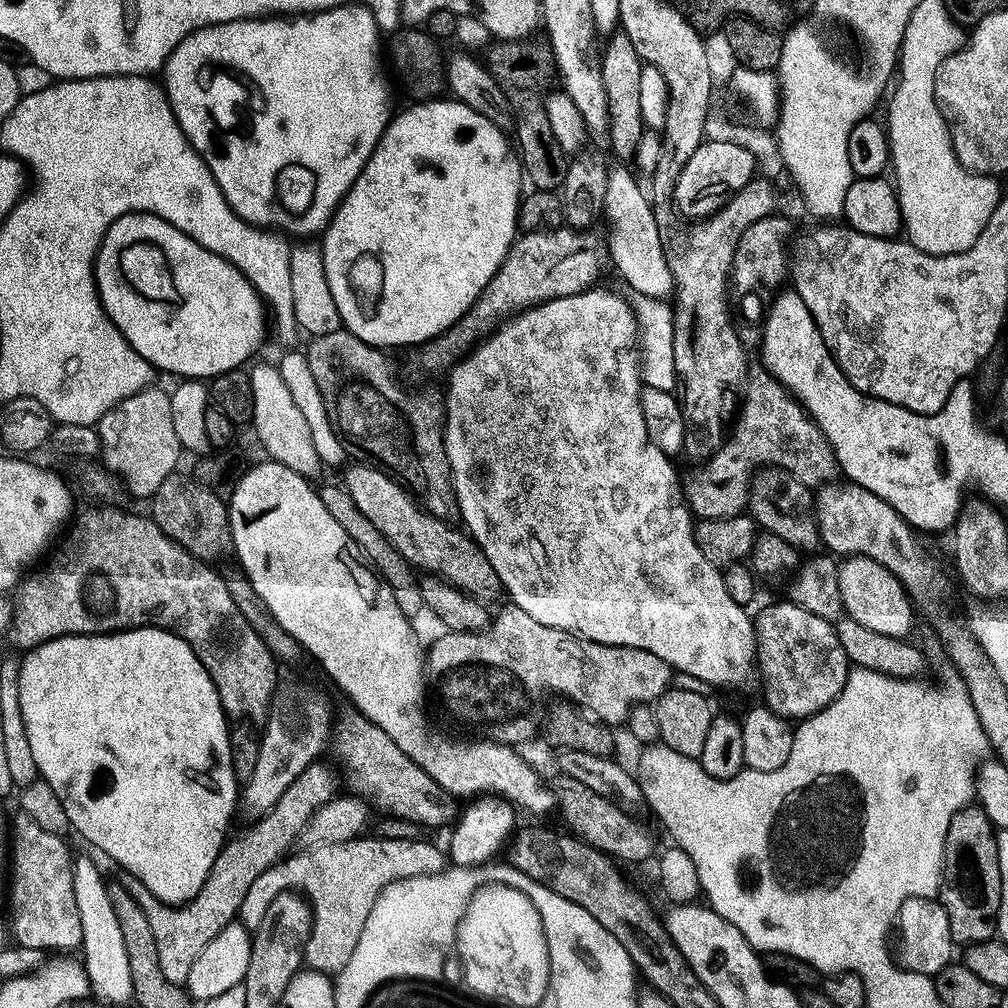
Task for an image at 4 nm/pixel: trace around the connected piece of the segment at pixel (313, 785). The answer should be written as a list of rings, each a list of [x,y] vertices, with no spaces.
[[[317,762],[298,774],[298,778],[290,782],[286,792],[278,798],[278,802],[274,802],[271,810],[252,822],[256,824],[250,825],[245,832],[238,833],[236,837],[233,835],[225,843],[214,866],[210,866],[210,874],[202,890],[198,890],[194,899],[186,904],[164,904],[154,898],[154,894],[150,894],[150,890],[146,890],[146,886],[142,886],[138,878],[134,878],[134,874],[125,871],[119,873],[118,883],[130,890],[134,902],[138,902],[138,906],[146,910],[146,918],[150,918],[150,930],[154,930],[154,942],[158,942],[162,974],[166,974],[170,982],[183,985],[187,981],[190,966],[194,966],[194,958],[198,958],[198,954],[206,950],[206,942],[213,940],[226,925],[239,917],[242,898],[246,898],[246,890],[250,890],[254,878],[258,878],[258,874],[262,874],[270,866],[281,863],[289,855],[288,847],[303,837],[304,827],[316,810],[337,795],[338,776],[333,772],[324,762]]]

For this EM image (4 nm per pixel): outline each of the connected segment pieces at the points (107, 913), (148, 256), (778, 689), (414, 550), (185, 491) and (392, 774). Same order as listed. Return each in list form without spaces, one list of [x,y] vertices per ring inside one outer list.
[[[77,855],[72,861],[72,881],[74,900],[78,902],[78,918],[82,918],[82,963],[91,995],[108,1004],[129,1003],[132,1000],[130,958],[126,958],[126,945],[122,943],[122,929],[107,894],[106,878],[90,857]]]
[[[127,212],[122,218],[118,218],[106,230],[104,240],[100,248],[96,251],[96,292],[100,295],[100,305],[104,308],[104,313],[118,326],[122,338],[134,346],[134,350],[146,362],[152,364],[153,369],[164,372],[173,372],[176,378],[187,378],[189,380],[207,381],[209,378],[218,374],[226,374],[230,370],[247,365],[253,359],[252,355],[260,348],[260,343],[266,336],[266,304],[259,293],[256,292],[255,286],[238,269],[235,268],[231,259],[227,256],[219,256],[210,250],[206,250],[194,238],[182,234],[170,222],[158,218],[149,212]]]
[[[783,603],[768,604],[760,613],[755,613],[756,658],[762,680],[764,676],[764,696],[768,699],[765,700],[767,707],[789,722],[799,722],[818,714],[838,698],[838,694],[846,686],[850,663],[843,649],[845,641],[832,629],[835,628],[833,621],[818,618],[818,614],[797,604]]]
[[[359,462],[349,463],[343,469],[342,487],[354,498],[354,506],[374,522],[382,538],[406,558],[406,562],[424,574],[440,577],[447,584],[461,588],[467,596],[475,600],[489,602],[502,596],[500,579],[494,574],[494,566],[490,566],[490,558],[467,531],[448,524],[447,519],[430,514],[410,495],[407,488],[399,480],[392,480],[382,470],[371,464]]]
[[[172,473],[167,476],[165,482],[162,482],[151,497],[150,516],[170,539],[178,542],[204,563],[212,564],[219,557],[230,556],[233,551],[227,503],[218,498],[212,490],[198,483],[191,475],[184,474]]]
[[[347,710],[335,717],[330,737],[330,752],[336,755],[340,763],[339,771],[342,780],[349,784],[355,795],[386,808],[391,815],[412,819],[425,829],[438,828],[442,824],[451,825],[457,819],[457,801],[453,797],[442,794],[438,782],[422,770],[402,750],[398,750],[395,742],[376,724],[371,724],[361,712]]]

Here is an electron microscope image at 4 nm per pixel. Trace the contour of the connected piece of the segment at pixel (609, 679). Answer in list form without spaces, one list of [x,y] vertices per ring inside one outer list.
[[[507,607],[497,616],[495,613],[494,619],[483,632],[445,631],[444,636],[438,637],[432,649],[429,647],[426,652],[426,676],[429,681],[436,680],[440,687],[440,700],[445,710],[458,723],[477,728],[481,737],[513,746],[535,737],[542,728],[542,713],[546,708],[543,700],[548,688],[557,692],[557,697],[567,698],[573,705],[587,710],[597,721],[619,726],[627,721],[630,710],[636,705],[651,705],[673,683],[674,669],[662,662],[662,658],[646,650],[584,640],[572,632],[563,632],[554,626],[542,626],[542,622],[530,618],[526,610]]]

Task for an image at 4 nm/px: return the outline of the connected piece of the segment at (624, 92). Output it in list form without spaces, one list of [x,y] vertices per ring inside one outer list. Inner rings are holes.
[[[623,30],[613,31],[605,40],[608,41],[604,44],[604,57],[601,58],[600,64],[598,60],[598,71],[602,86],[606,90],[606,102],[608,103],[608,134],[606,140],[607,143],[612,143],[613,150],[622,159],[631,161],[640,146],[641,138],[646,135],[646,125],[640,116],[639,108],[639,74],[642,61],[639,54],[634,50],[634,42],[630,42],[630,38]]]

